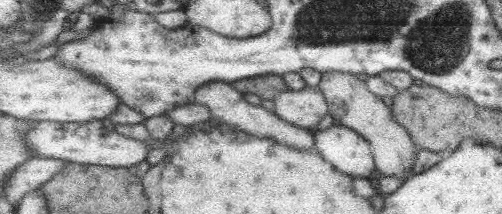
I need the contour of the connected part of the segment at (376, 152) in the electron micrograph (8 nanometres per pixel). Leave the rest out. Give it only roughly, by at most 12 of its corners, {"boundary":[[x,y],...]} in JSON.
{"boundary":[[321,73],[338,124],[370,145],[382,176],[413,175],[418,148],[355,74]]}

